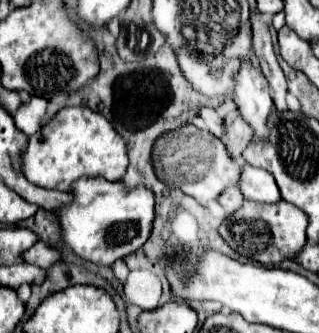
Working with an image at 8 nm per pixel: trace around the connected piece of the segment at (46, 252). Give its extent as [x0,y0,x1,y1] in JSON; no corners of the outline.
[20,241,58,269]

